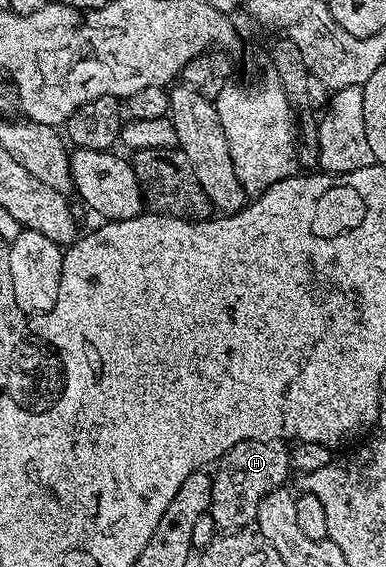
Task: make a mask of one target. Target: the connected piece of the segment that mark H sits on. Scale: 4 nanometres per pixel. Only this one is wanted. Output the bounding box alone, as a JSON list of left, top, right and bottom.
[210,439,292,532]

